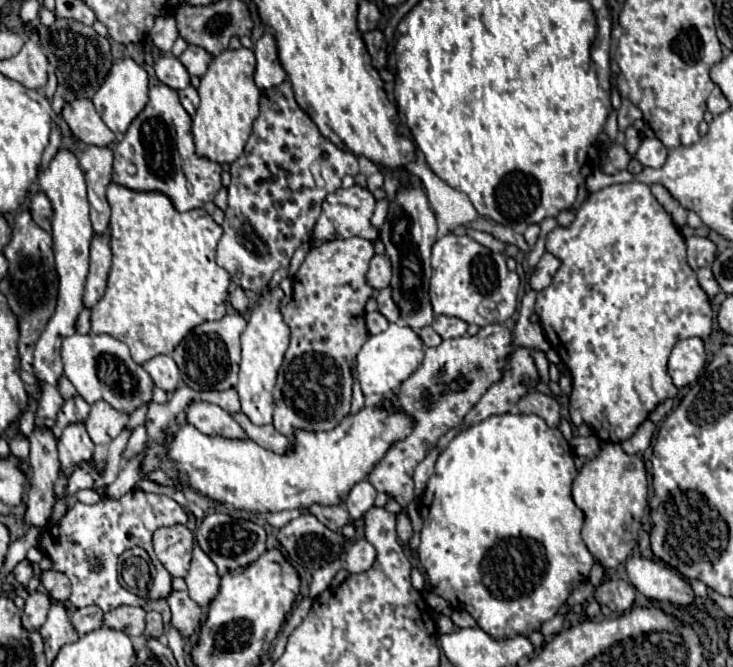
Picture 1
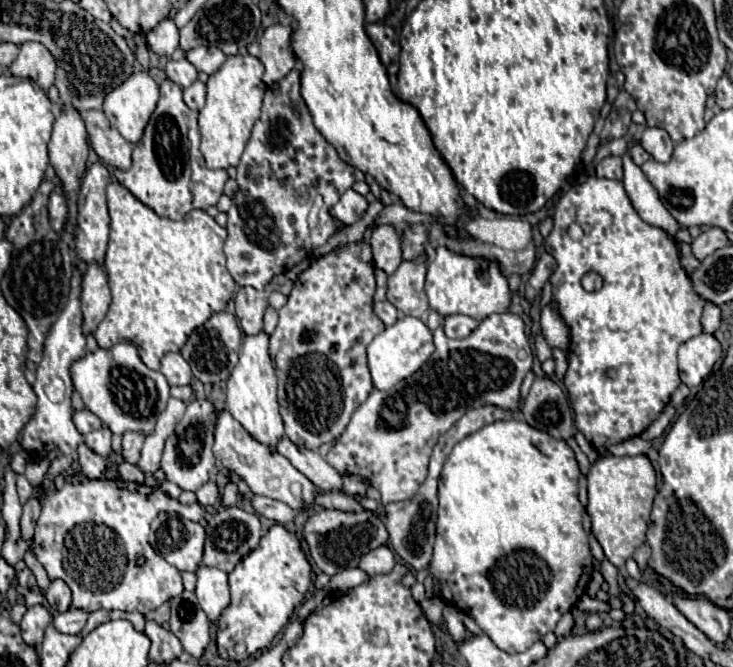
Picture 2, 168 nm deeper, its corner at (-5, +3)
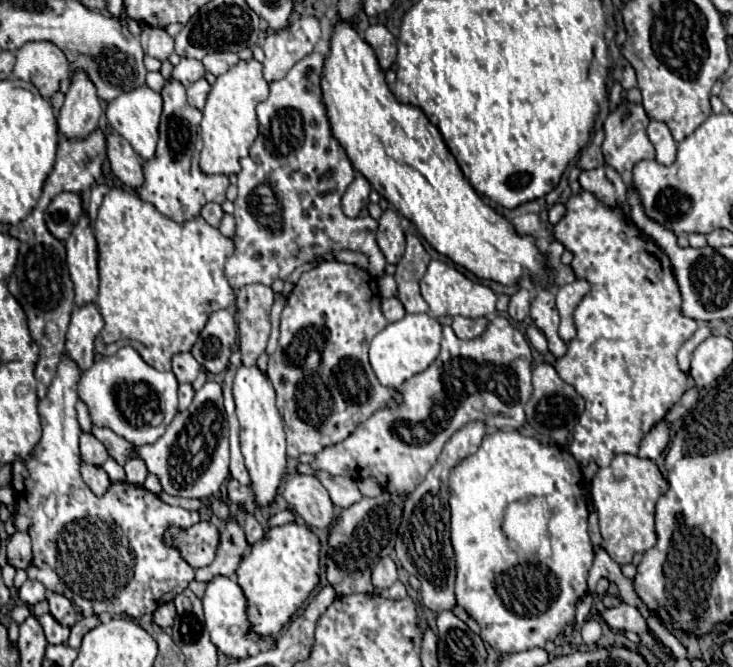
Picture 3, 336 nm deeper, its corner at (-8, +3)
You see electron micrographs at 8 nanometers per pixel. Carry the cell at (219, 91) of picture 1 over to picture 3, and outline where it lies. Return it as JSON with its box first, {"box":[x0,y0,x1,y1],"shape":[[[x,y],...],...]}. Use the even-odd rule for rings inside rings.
{"box":[199,60,269,174],"shape":[[[241,60],[229,72],[217,76],[217,82],[211,86],[207,104],[203,108],[201,120],[201,138],[203,150],[199,166],[203,174],[239,174],[239,160],[249,154],[251,144],[259,134],[259,122],[255,108],[269,96],[269,84],[261,74],[261,64],[257,60]]]}

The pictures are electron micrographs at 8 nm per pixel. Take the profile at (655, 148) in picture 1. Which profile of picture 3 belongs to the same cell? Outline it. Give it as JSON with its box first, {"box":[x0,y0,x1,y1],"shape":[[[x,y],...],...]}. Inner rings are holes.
{"box":[647,120,677,166],"shape":[[[651,120],[649,128],[647,128],[647,136],[649,136],[649,140],[655,146],[657,162],[659,164],[665,164],[665,166],[671,166],[675,162],[677,144],[675,144],[675,140],[673,140],[667,124],[665,122],[657,122],[657,120]]]}

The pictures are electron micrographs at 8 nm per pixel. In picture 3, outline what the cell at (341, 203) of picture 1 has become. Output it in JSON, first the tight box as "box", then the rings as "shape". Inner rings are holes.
{"box":[341,176,371,216],"shape":[[[357,176],[349,186],[347,192],[341,198],[341,208],[343,214],[347,216],[357,216],[361,212],[361,208],[365,208],[369,204],[369,192],[371,192],[371,184],[363,178]]]}

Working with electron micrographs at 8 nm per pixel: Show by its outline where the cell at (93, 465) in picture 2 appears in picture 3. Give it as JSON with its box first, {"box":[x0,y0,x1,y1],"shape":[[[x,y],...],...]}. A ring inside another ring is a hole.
{"box":[81,464,111,496],"shape":[[[81,464],[81,476],[83,476],[85,484],[91,488],[91,492],[97,494],[97,496],[103,496],[107,492],[107,488],[111,486],[111,480],[109,480],[107,472],[99,466]]]}

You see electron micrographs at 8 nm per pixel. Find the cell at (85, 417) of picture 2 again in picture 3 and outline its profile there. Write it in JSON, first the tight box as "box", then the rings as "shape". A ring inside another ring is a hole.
{"box":[93,382,229,500],"shape":[[[205,382],[205,386],[195,392],[195,396],[201,396],[201,408],[179,412],[167,426],[165,434],[153,444],[133,446],[109,428],[93,426],[93,434],[95,438],[99,438],[99,442],[103,442],[103,446],[107,446],[109,456],[117,464],[123,466],[129,460],[129,454],[135,454],[135,458],[143,460],[147,470],[159,478],[163,492],[181,498],[207,500],[215,492],[219,494],[221,484],[229,478],[229,424],[223,408],[221,386],[217,382]]]}

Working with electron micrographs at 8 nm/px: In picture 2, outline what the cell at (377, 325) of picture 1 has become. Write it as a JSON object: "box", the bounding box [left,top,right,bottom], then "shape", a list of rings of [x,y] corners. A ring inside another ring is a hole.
{"box":[374,302,400,326],"shape":[[[374,302],[374,312],[386,326],[392,326],[400,316],[398,310],[390,302]]]}

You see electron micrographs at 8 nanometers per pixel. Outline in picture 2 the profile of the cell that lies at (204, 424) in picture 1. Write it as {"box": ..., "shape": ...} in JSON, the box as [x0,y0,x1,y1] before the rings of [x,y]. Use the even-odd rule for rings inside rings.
{"box":[212,410,314,508],"shape":[[[228,410],[216,412],[216,434],[212,450],[218,462],[238,474],[254,494],[276,498],[292,508],[300,508],[302,504],[308,504],[308,508],[314,506],[314,484],[302,472],[298,472],[282,454],[278,454],[270,446],[264,446],[262,442],[256,442],[256,438],[252,438],[244,430],[244,426],[240,426],[240,422],[236,422],[232,414],[228,414]]]}

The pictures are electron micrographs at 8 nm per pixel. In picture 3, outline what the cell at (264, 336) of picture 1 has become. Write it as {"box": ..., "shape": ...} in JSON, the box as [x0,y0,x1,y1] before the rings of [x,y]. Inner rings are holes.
{"box":[233,366,287,508],"shape":[[[241,366],[233,380],[233,398],[235,398],[237,418],[241,424],[241,452],[245,458],[247,472],[251,476],[253,498],[259,508],[265,508],[275,502],[283,474],[287,470],[285,430],[281,414],[275,406],[275,390],[269,378],[257,366],[253,368]]]}

